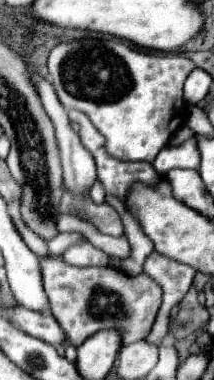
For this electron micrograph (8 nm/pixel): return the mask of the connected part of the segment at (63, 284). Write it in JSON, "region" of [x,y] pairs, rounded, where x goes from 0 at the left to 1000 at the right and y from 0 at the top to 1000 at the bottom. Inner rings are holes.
{"region":[[[220,671],[220,676],[192,676],[182,687],[192,687],[201,750],[238,792],[248,834],[276,845],[276,855],[294,861],[294,871],[313,876],[313,887],[341,897],[350,913],[369,913],[407,887],[425,887],[463,866],[519,866],[519,861],[547,861],[575,871],[575,908],[631,903],[696,882],[724,829],[752,808],[752,755],[696,724],[659,718],[640,729],[612,729],[509,697],[500,703],[350,703],[304,692],[294,676],[266,676],[266,671]]]}

